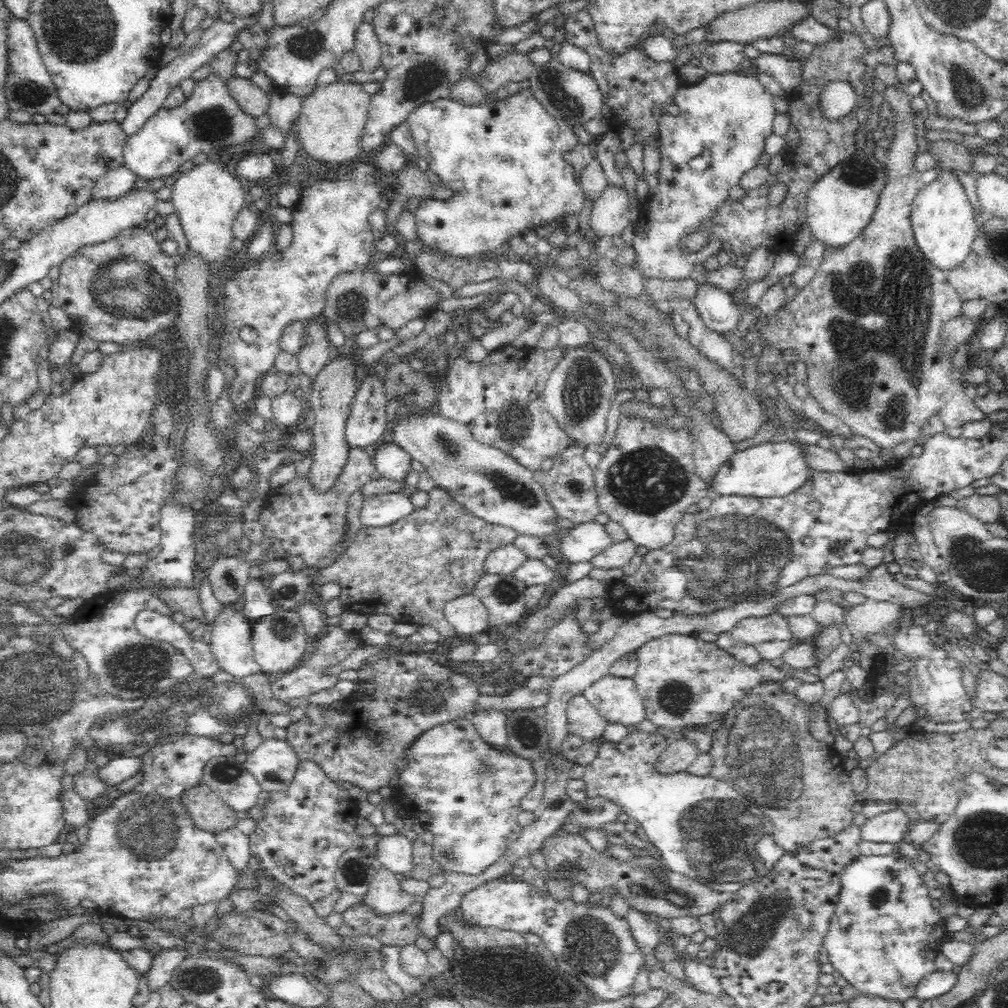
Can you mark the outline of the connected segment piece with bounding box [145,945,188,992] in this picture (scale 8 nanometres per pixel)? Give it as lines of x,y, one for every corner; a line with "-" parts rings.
178,945
175,948
164,948
153,956
150,970
147,972
146,982
150,992
160,992
170,980
170,975
178,963
188,954
186,949

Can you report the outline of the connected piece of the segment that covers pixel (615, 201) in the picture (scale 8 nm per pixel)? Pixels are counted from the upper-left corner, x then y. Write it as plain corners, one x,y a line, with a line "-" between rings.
609,184
593,202
590,232
599,238
612,238
621,236
630,225
630,200
626,190

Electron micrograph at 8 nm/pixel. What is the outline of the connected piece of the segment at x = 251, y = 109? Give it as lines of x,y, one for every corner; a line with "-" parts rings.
234,77
224,81
228,94
239,107
254,118
261,118
268,108
267,93
250,80

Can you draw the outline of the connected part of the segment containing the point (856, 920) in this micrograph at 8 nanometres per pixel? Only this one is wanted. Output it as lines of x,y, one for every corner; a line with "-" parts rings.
894,852
882,856
860,855
849,862
840,874
841,890
822,948
832,968
854,988
855,996
906,1002
915,993
918,981
935,972
936,954
945,941
944,916
932,906
928,888
915,868

